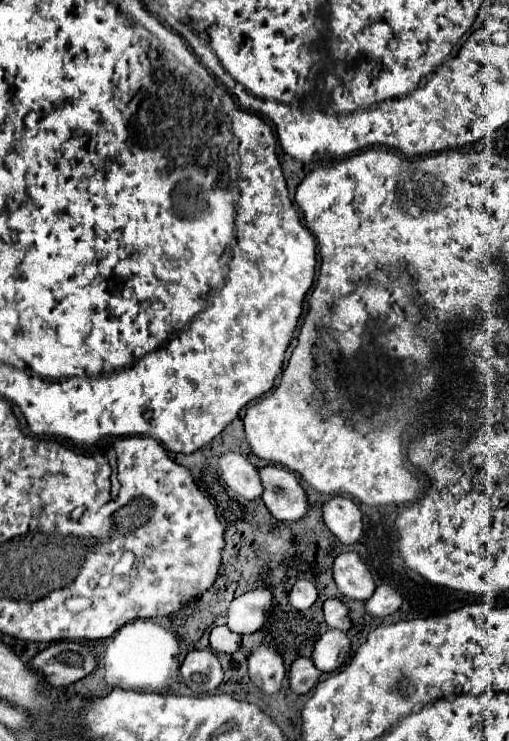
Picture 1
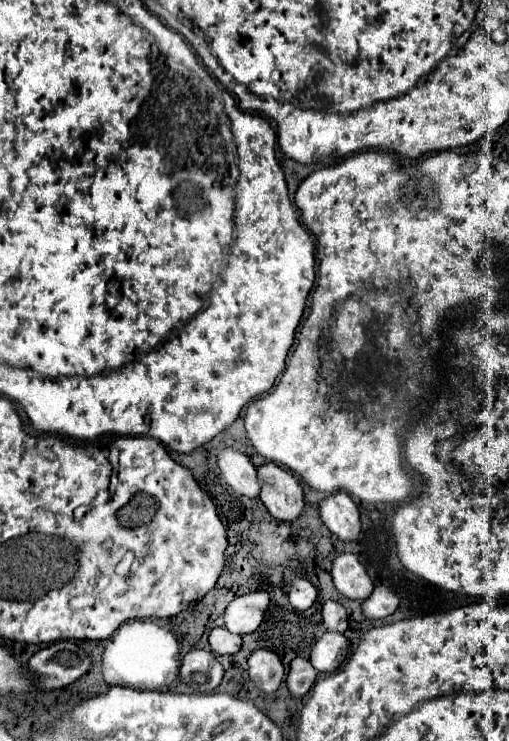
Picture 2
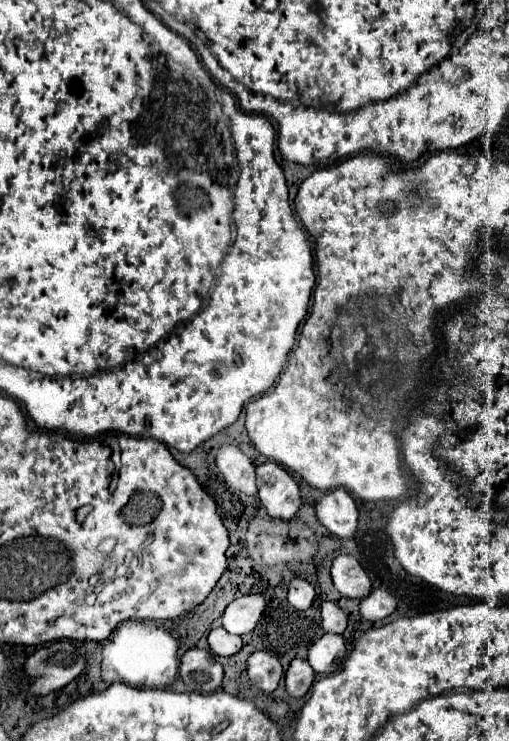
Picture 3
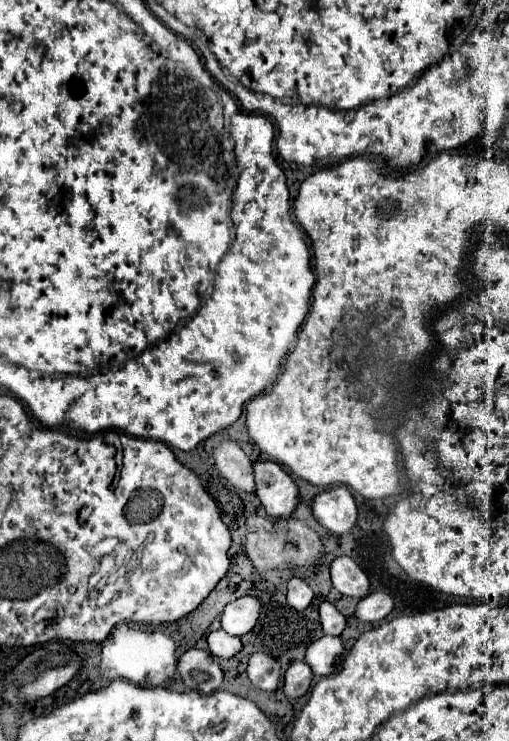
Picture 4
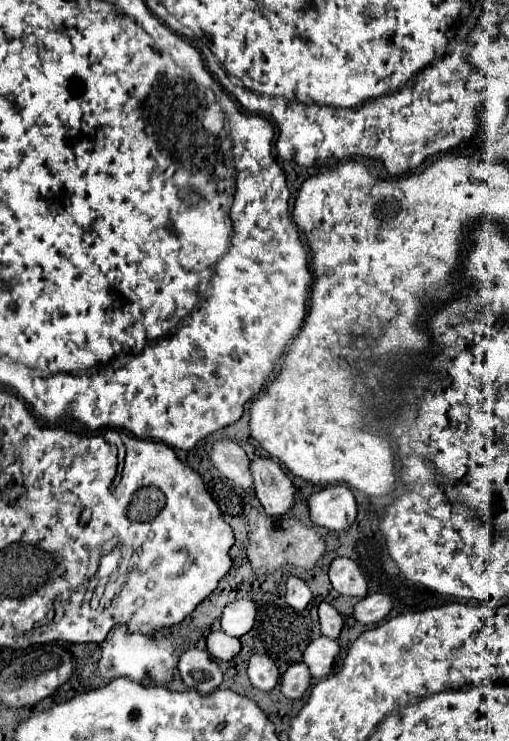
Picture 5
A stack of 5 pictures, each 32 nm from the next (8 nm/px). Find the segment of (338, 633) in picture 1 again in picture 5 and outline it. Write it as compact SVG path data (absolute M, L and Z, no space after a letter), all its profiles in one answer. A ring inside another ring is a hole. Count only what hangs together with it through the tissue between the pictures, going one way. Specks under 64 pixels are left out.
M320 636L318 640L310 642L304 650L304 664L310 668L310 674L316 678L328 676L334 670L334 662L340 654L338 640L328 636Z

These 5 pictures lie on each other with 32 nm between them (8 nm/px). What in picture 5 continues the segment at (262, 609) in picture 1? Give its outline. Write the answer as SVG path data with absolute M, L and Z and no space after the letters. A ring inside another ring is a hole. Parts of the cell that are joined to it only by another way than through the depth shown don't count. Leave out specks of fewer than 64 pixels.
M242 598L228 604L222 612L222 630L236 638L244 636L256 622L256 610L258 606L250 598Z

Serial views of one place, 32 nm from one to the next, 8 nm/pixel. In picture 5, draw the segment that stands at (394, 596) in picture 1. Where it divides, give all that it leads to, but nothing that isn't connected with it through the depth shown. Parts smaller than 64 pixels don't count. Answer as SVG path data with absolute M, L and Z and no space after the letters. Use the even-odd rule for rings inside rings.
M384 592L368 594L354 606L354 618L362 624L376 624L388 616L392 610L392 598Z

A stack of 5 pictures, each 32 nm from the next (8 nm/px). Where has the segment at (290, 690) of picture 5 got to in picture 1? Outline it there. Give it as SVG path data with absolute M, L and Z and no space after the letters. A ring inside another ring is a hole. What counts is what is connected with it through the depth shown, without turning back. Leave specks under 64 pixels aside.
M298 658L290 666L290 688L296 694L310 692L320 678L320 670L314 666L310 658Z

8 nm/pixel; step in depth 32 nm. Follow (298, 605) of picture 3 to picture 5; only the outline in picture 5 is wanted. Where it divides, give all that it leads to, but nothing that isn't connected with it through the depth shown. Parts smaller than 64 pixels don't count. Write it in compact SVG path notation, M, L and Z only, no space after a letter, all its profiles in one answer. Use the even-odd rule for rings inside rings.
M290 576L286 582L286 602L294 610L304 610L310 600L312 600L312 592L306 586L306 582L296 578L296 576Z

